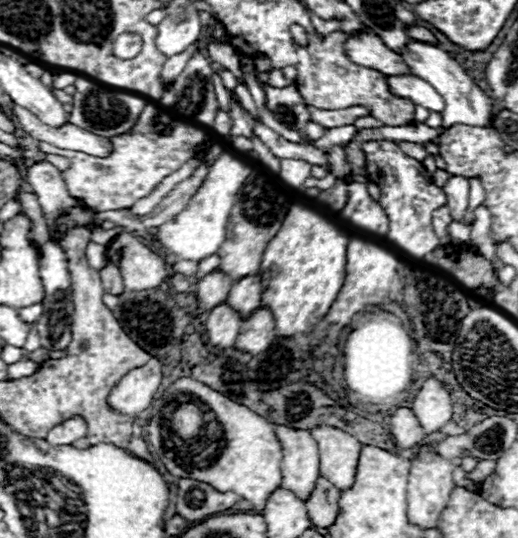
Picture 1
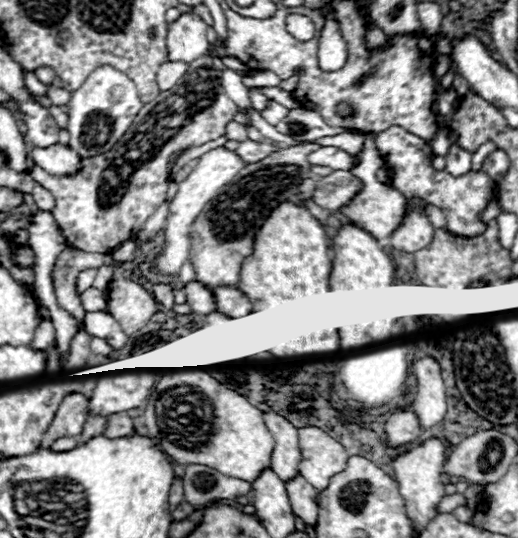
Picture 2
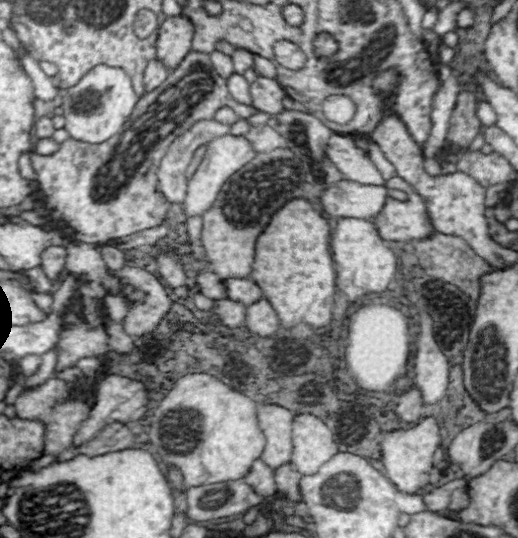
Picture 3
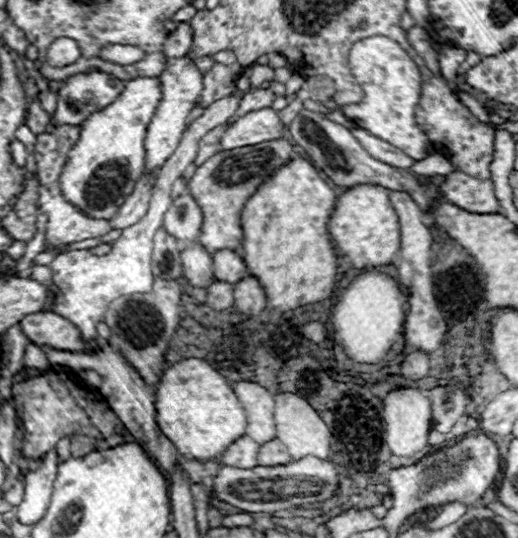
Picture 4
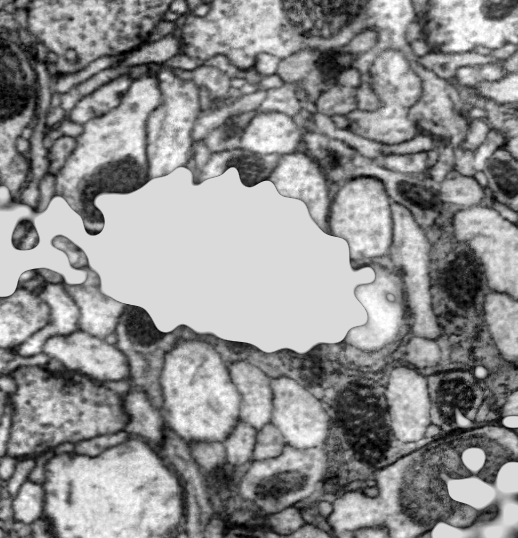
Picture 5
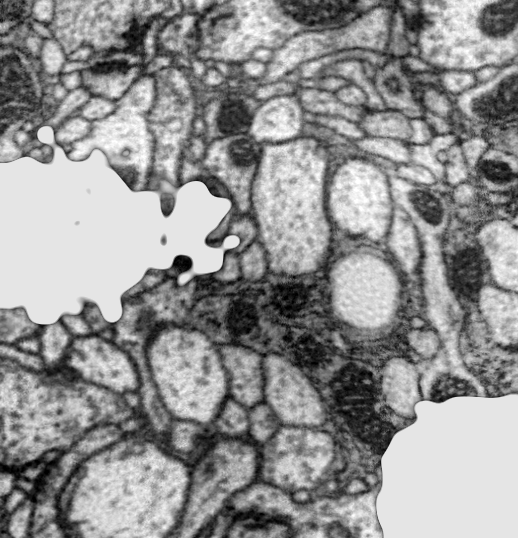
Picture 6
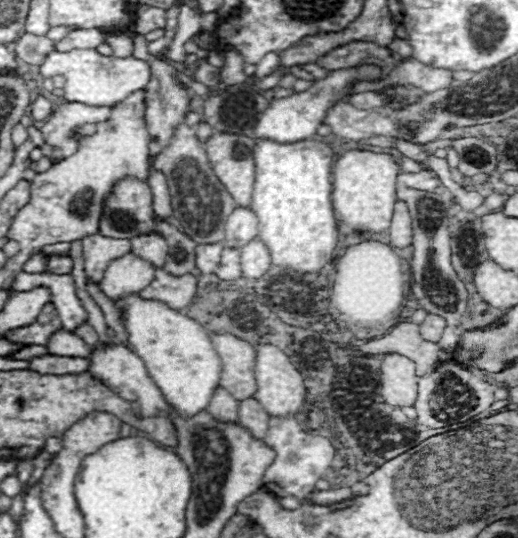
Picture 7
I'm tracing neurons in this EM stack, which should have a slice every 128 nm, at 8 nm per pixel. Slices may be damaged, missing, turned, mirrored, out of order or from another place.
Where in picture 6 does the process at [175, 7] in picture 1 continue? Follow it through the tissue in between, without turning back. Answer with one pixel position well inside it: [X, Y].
[171, 122]

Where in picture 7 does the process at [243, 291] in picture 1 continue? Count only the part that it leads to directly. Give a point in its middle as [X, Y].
[243, 228]

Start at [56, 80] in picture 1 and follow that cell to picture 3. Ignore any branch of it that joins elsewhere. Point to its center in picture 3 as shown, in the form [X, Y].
[43, 87]

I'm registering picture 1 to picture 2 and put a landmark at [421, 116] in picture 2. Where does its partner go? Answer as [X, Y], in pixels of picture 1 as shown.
[414, 131]

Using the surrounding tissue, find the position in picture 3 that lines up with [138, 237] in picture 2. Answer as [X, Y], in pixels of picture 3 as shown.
[147, 232]

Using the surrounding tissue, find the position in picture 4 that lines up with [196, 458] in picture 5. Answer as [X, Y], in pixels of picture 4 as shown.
[187, 452]

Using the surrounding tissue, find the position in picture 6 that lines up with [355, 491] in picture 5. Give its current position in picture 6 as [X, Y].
[361, 485]

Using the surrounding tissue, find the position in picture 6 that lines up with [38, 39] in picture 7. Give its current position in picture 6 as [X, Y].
[48, 42]

